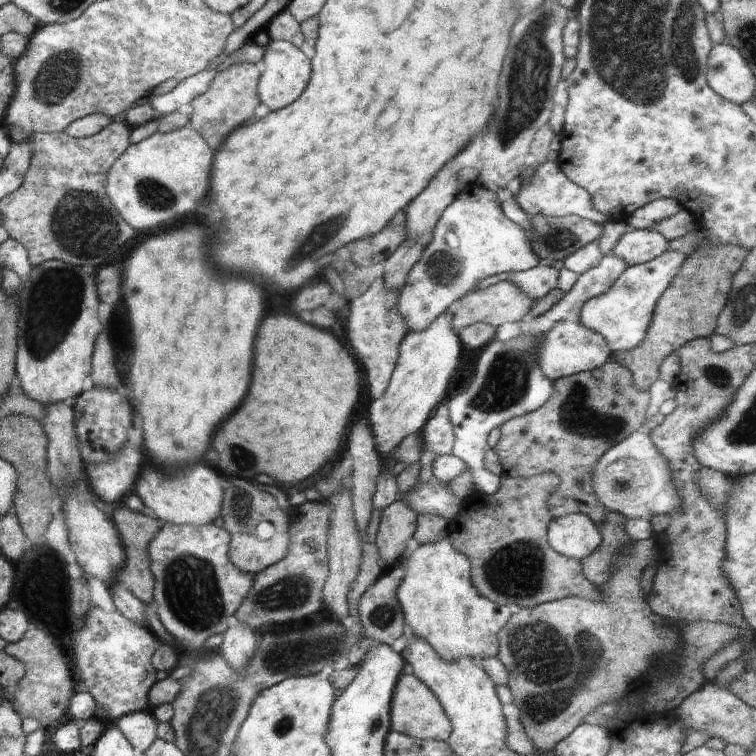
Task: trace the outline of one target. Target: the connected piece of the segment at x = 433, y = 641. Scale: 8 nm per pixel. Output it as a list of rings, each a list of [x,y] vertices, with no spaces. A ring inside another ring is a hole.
[[[447,536],[435,544],[416,548],[409,558],[402,561],[406,575],[400,584],[397,598],[405,615],[406,630],[410,630],[415,638],[423,639],[445,662],[455,662],[461,659],[476,659],[497,657],[499,652],[498,632],[513,616],[508,605],[498,605],[483,598],[472,585],[471,567],[469,561],[456,553]]]

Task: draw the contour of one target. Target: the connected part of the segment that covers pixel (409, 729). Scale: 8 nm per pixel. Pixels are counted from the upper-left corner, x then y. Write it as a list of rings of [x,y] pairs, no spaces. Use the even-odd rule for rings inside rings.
[[[402,674],[392,694],[390,731],[418,739],[447,742],[452,728],[436,696],[414,674]]]

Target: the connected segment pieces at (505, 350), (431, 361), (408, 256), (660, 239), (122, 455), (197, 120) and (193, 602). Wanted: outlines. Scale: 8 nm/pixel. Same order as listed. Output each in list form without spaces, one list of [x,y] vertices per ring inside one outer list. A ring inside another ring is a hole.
[[[519,335],[506,341],[493,339],[478,358],[468,390],[452,398],[447,406],[455,435],[452,454],[467,465],[476,490],[483,494],[495,494],[501,484],[501,476],[492,474],[484,465],[491,431],[511,419],[541,408],[554,393],[554,380],[548,379],[540,369],[538,352],[539,340],[531,335]]]
[[[452,310],[438,315],[424,331],[409,331],[399,347],[390,385],[383,398],[372,402],[367,418],[376,450],[382,458],[396,450],[406,436],[421,432],[448,390],[450,376],[458,364],[462,346],[451,326]]]
[[[408,239],[383,262],[383,278],[385,286],[400,289],[407,282],[409,271],[421,261],[422,254],[428,245],[419,243],[418,239]]]
[[[629,228],[620,238],[613,254],[628,267],[652,261],[669,250],[669,241],[653,229]]]
[[[124,444],[118,456],[109,457],[106,463],[100,465],[84,467],[84,470],[90,488],[102,501],[108,504],[121,504],[122,498],[126,498],[126,494],[134,488],[142,462],[142,454]]]
[[[239,63],[230,66],[228,69],[217,73],[211,81],[211,86],[198,96],[192,103],[192,114],[189,125],[214,151],[220,148],[222,142],[238,129],[242,124],[246,124],[250,118],[254,118],[254,109],[261,101],[257,94],[257,83],[261,76],[254,63]]]
[[[214,522],[198,527],[164,523],[160,533],[150,542],[150,567],[155,579],[153,598],[158,604],[158,618],[166,632],[174,637],[174,642],[185,653],[200,649],[208,638],[224,633],[234,625],[234,612],[253,587],[256,575],[241,572],[231,564],[228,557],[229,540],[228,532]]]

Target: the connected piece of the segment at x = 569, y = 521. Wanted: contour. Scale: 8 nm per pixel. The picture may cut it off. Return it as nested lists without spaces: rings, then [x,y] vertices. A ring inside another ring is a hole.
[[[579,513],[554,519],[548,528],[547,540],[557,554],[576,561],[590,556],[602,542],[592,520]]]

